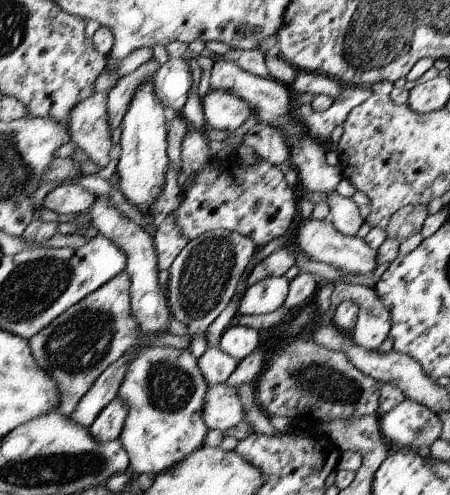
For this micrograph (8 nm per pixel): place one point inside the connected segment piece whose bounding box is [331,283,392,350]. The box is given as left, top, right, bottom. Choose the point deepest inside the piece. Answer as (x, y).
(373, 324)

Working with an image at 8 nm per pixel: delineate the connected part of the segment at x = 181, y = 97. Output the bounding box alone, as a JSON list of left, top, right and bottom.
[152,57,192,116]

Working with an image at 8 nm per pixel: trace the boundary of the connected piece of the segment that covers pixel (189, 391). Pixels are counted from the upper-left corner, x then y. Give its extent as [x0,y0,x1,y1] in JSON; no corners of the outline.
[116,346,210,475]

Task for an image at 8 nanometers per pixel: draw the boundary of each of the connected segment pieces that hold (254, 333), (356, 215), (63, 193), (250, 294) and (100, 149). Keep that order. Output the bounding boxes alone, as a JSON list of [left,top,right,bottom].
[[219,322,263,361],[326,190,364,236],[44,184,96,214],[238,277,289,315],[70,92,112,168]]

